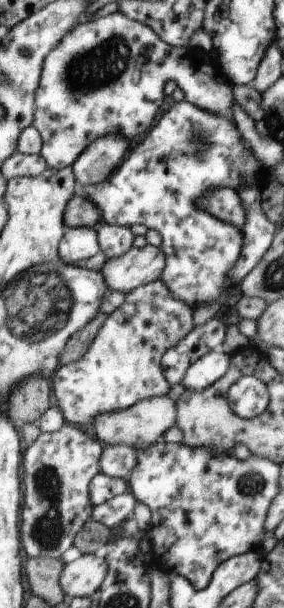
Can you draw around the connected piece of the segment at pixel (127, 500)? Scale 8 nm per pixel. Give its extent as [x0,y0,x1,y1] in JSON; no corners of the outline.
[92,491,137,529]

